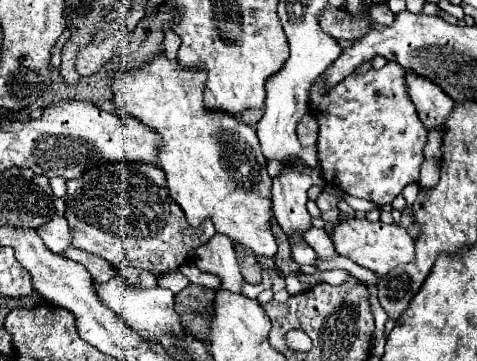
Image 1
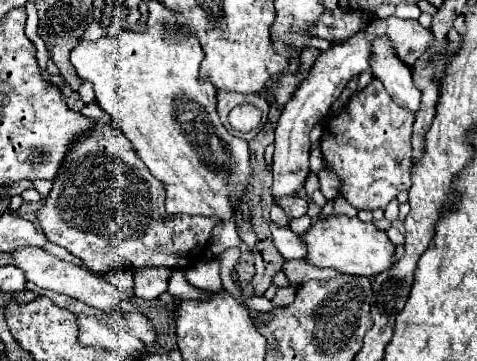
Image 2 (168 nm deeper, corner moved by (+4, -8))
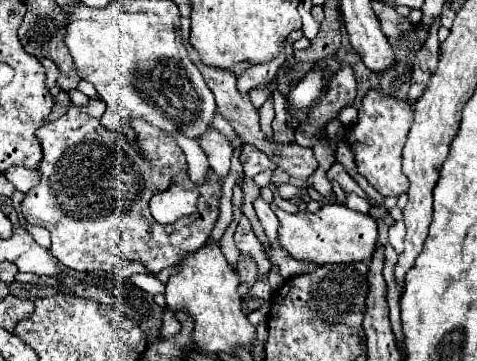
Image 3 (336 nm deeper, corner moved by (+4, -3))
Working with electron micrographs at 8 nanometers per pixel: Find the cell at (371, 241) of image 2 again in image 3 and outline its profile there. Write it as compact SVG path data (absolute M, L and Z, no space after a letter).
M272 203L272 211L276 213L280 227L278 227L278 243L280 247L292 257L310 263L356 263L356 261L370 261L378 241L378 227L376 221L368 213L358 213L348 209L346 205L326 203L316 213L298 211L286 213Z

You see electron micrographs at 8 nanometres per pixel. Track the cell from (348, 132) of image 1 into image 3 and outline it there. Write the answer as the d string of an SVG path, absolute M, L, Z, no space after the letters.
M368 91L368 95L362 99L360 111L358 111L356 125L348 131L346 143L350 145L356 169L366 181L384 197L392 195L398 197L408 191L408 179L402 173L402 147L406 143L406 135L412 127L412 109L406 101L396 101L394 97L382 95L380 91Z

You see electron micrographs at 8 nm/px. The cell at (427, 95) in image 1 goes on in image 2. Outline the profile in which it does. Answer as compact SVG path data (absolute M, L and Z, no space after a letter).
M386 38L374 40L372 54L372 72L384 84L390 98L408 108L410 112L418 112L420 108L420 88L416 88L412 80L412 70L392 52L390 42Z

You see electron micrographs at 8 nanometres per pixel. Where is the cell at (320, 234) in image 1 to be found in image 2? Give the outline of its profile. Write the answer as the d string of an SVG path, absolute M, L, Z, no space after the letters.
M276 224L270 226L272 230L272 236L274 236L274 244L278 248L278 252L286 258L286 260L292 260L292 258L306 258L306 244L300 236L296 236L288 226L286 228L278 228Z

